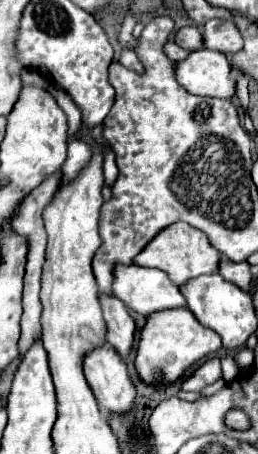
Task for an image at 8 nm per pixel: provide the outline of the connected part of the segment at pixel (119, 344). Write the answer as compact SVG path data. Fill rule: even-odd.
M98 293L102 311L104 311L104 321L106 321L106 341L122 355L126 357L132 341L134 341L134 319L130 317L128 309L120 299L114 299L112 295Z

